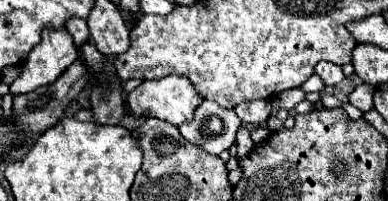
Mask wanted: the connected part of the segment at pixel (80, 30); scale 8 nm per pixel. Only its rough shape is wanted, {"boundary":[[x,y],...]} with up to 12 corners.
{"boundary":[[83,18],[67,22],[77,50],[89,42],[89,28]]}

